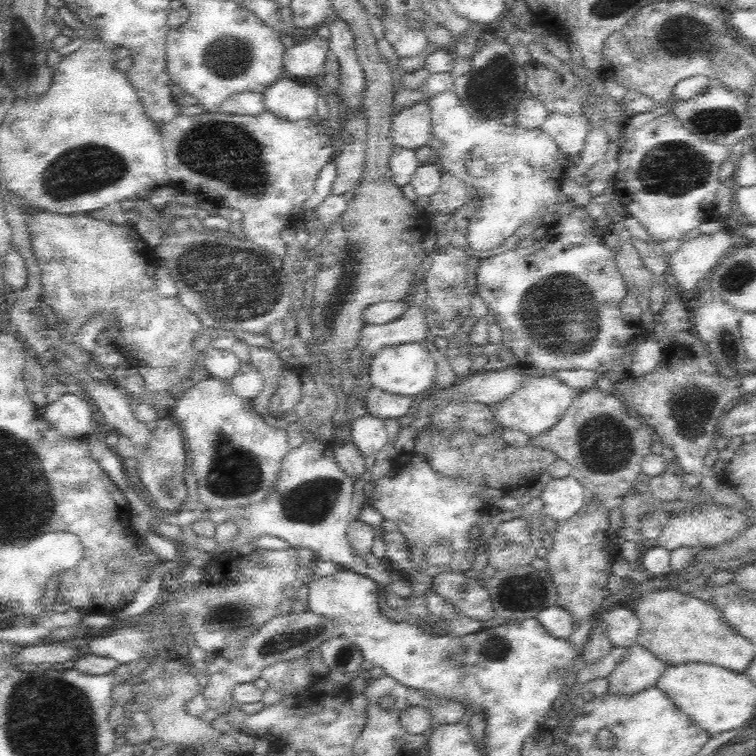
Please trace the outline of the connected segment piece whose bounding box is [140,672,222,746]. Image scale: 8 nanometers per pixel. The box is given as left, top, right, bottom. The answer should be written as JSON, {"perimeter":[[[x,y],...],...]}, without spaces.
{"perimeter":[[[174,672],[174,674],[158,674],[154,680],[148,682],[148,692],[142,694],[148,702],[148,716],[154,724],[154,740],[162,740],[164,744],[176,744],[176,746],[200,746],[208,740],[220,738],[222,732],[214,730],[210,722],[200,720],[198,716],[192,716],[186,712],[186,702],[194,700],[198,694],[204,692],[204,688],[198,684],[198,676],[188,672]]]}

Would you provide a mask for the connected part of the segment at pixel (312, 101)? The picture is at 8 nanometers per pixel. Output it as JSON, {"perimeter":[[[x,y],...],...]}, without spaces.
{"perimeter":[[[282,76],[270,84],[264,92],[264,108],[276,114],[278,118],[296,122],[306,120],[316,114],[316,102],[320,98],[318,86],[296,84],[294,78]]]}

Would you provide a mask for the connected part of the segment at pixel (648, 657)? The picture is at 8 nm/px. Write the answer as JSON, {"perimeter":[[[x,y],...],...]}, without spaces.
{"perimeter":[[[636,644],[634,648],[630,648],[628,656],[616,666],[616,670],[606,678],[610,686],[608,694],[634,696],[636,692],[654,688],[660,674],[666,668],[668,666],[660,658],[656,658],[650,650]]]}

